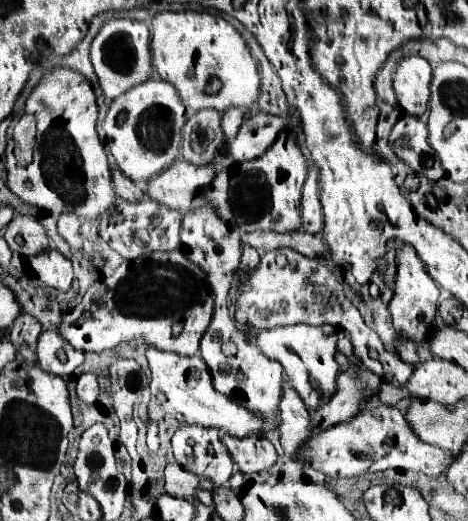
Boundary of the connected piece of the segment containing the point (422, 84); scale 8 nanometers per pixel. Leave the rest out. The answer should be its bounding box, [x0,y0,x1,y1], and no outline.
[393,57,431,117]

